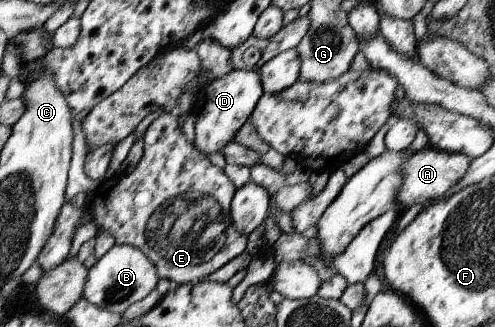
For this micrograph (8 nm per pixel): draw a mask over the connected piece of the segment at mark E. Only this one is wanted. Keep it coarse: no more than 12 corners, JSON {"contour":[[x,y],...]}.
{"contour":[[177,112],[134,170],[64,203],[38,254],[66,260],[84,214],[158,278],[200,282],[244,252],[237,188]]}

